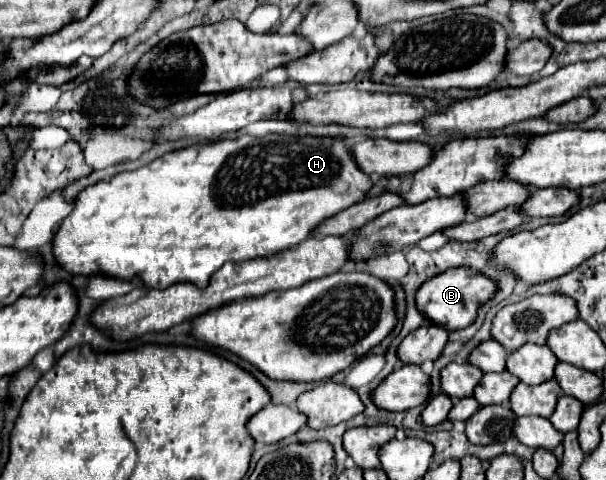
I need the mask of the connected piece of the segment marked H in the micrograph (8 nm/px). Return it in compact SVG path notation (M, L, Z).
M270 133L260 139L240 135L234 139L194 143L166 153L136 171L118 173L108 181L88 185L76 197L74 211L54 235L54 255L70 273L90 275L102 267L114 279L140 275L154 289L164 289L178 281L206 287L210 275L226 261L244 261L296 247L322 221L362 201L372 185L372 179L360 171L342 135L296 137Z

